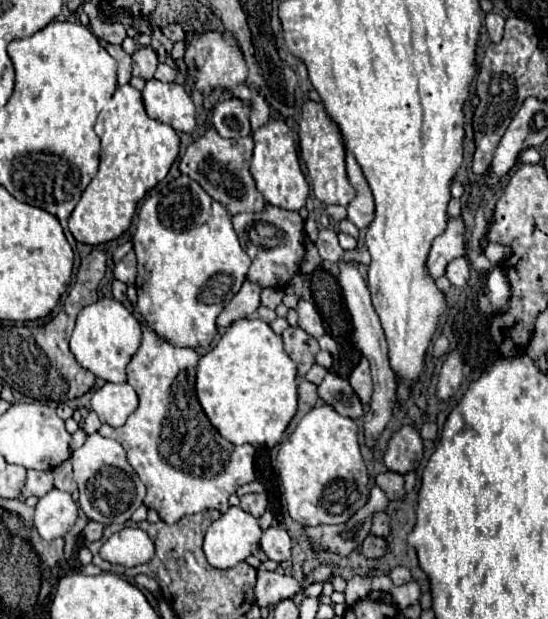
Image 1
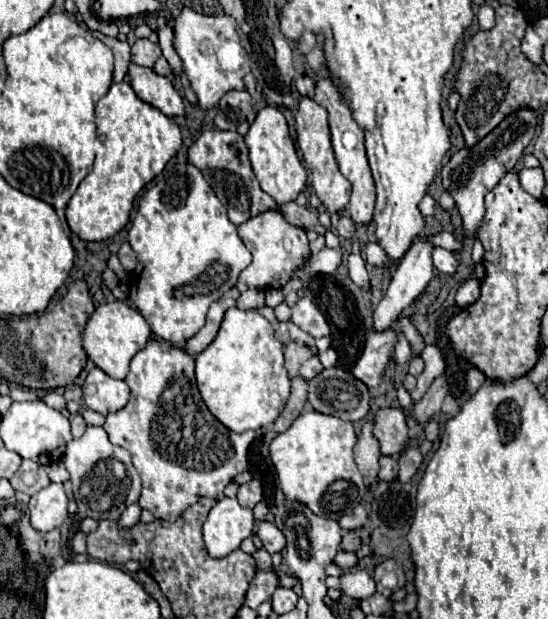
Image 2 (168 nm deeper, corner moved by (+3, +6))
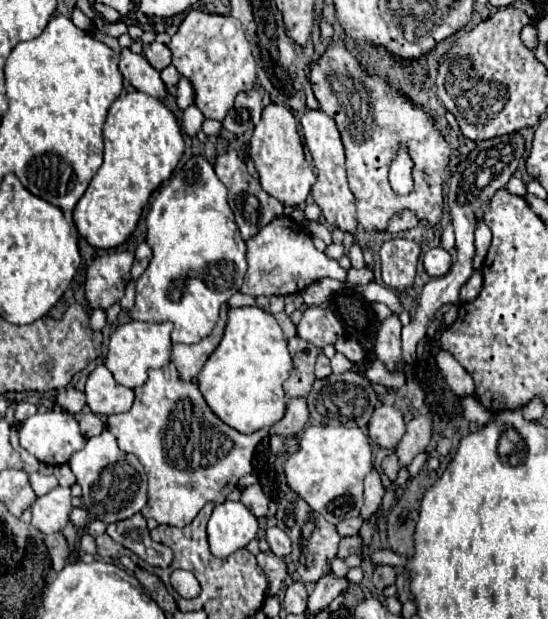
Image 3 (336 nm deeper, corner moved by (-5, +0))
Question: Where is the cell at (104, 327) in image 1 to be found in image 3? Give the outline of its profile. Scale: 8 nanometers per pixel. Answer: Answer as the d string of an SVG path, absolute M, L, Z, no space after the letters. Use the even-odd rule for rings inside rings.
M130 320L124 324L118 324L110 336L108 342L108 354L106 354L106 368L112 372L118 384L126 388L136 388L142 386L148 380L148 370L150 368L162 368L164 364L170 362L170 352L172 352L172 342L170 342L170 332L172 324L162 322L162 324L152 324L152 322L140 322L140 320Z

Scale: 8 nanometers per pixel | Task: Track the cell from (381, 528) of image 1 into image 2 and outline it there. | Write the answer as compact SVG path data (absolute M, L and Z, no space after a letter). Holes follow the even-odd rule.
M358 504L350 514L344 514L344 518L340 518L338 524L340 524L340 528L344 528L344 530L354 530L354 528L366 526L366 520L368 520L366 510L364 510L364 506Z

